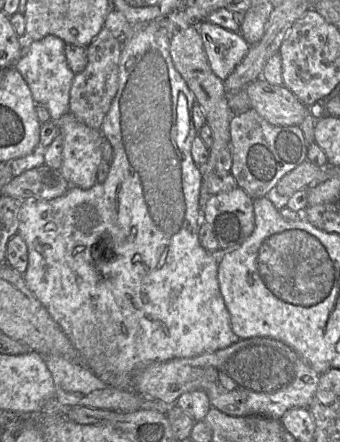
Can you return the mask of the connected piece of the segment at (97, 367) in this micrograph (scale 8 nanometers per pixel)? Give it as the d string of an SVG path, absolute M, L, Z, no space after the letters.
M167 17L155 19L147 24L132 24L130 36L121 44L119 86L100 128L101 134L107 138L113 150L106 179L96 182L89 189L70 187L65 194L51 200L23 199L19 210L17 233L23 238L28 249L28 265L23 273L27 287L78 350L84 365L100 380L116 388L130 388L132 373L145 364L217 351L241 339L231 328L229 312L219 288L218 259L206 251L199 242L199 227L203 221L203 210L200 207L202 173L201 167L194 162L191 155L192 141L197 135L192 121L195 96L175 69L171 59L170 40L176 27Z

